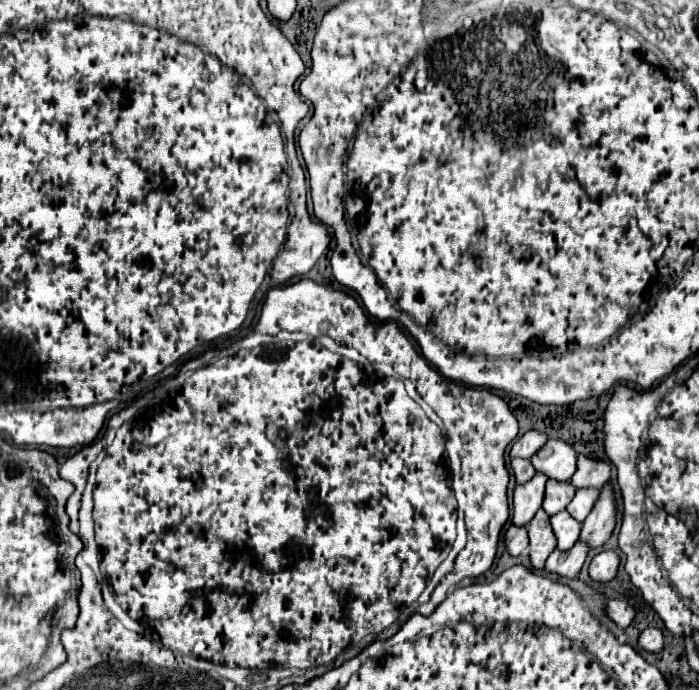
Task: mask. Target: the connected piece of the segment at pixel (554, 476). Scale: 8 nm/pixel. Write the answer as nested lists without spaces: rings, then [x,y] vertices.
[[[547,440],[547,444],[531,456],[531,464],[535,472],[545,474],[551,480],[565,482],[577,470],[577,454],[575,450],[561,440]]]

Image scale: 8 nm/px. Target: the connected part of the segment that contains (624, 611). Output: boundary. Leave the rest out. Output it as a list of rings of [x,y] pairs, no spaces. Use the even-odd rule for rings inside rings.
[[[609,600],[605,604],[605,614],[609,616],[609,620],[613,620],[619,628],[627,628],[633,620],[633,608],[625,602],[625,600]]]

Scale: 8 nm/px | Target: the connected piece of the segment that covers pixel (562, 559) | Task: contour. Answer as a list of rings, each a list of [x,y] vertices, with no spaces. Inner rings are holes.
[[[577,542],[571,550],[567,552],[559,552],[555,550],[549,558],[547,558],[547,564],[545,564],[545,570],[549,574],[559,574],[559,576],[567,576],[567,578],[577,578],[579,572],[581,572],[581,566],[587,558],[587,552],[589,548],[581,542]]]

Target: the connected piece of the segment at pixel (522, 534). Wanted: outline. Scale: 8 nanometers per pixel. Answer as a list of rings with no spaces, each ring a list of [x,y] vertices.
[[[511,526],[505,532],[505,550],[511,556],[519,556],[527,548],[527,528],[515,528]]]

